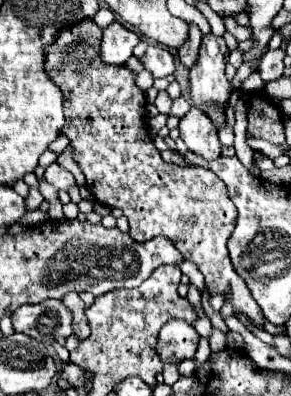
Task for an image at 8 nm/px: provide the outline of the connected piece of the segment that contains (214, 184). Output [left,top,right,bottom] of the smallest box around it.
[45,20,265,328]

